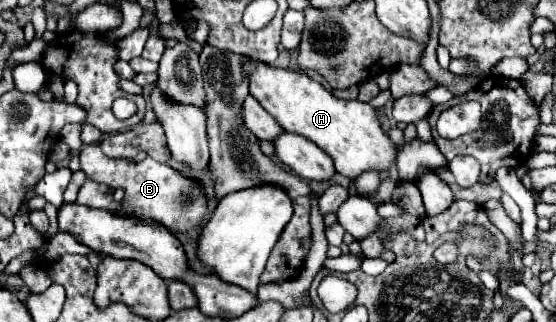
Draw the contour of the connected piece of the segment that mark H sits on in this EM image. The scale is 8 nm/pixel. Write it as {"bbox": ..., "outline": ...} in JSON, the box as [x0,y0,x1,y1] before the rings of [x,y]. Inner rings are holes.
{"bbox":[242,60,396,178],"outline":[[[246,60],[242,70],[250,80],[250,94],[260,106],[288,132],[296,132],[322,148],[336,166],[336,172],[346,178],[356,178],[366,170],[386,170],[394,160],[396,146],[378,126],[376,110],[360,100],[342,100],[328,92],[320,82],[314,82],[304,72],[276,68],[266,62]]]}

